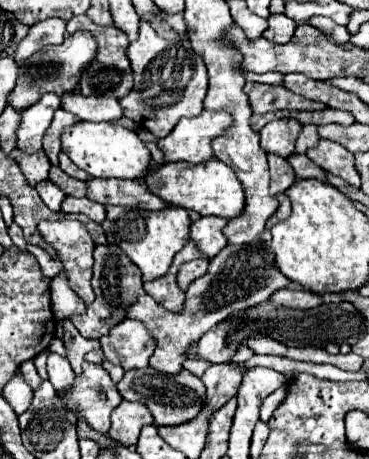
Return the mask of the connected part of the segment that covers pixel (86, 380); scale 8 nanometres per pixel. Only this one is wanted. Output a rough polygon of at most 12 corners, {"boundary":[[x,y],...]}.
{"boundary":[[93,362],[59,398],[101,434],[123,400]]}

